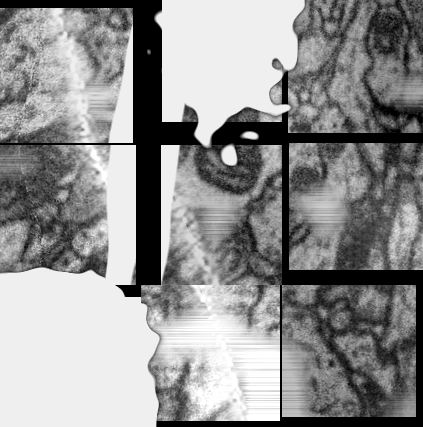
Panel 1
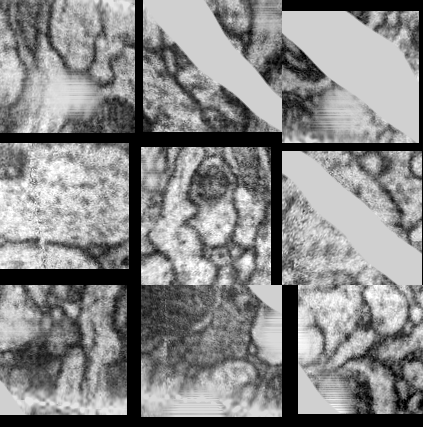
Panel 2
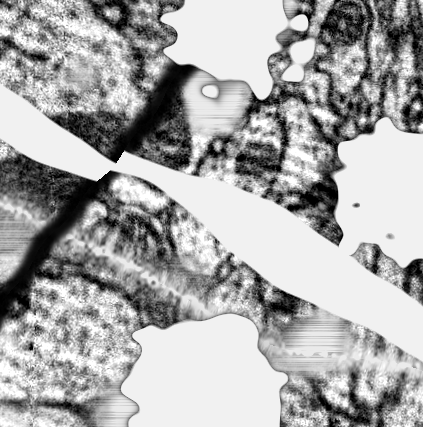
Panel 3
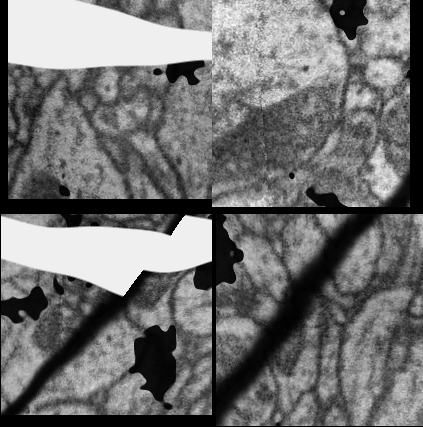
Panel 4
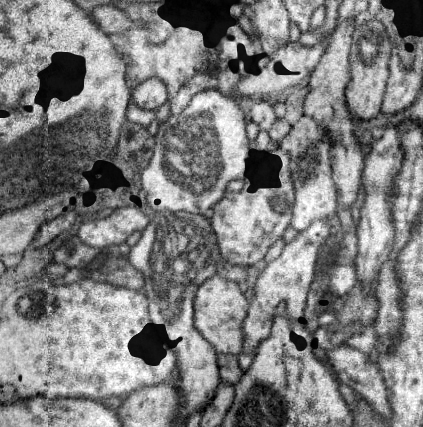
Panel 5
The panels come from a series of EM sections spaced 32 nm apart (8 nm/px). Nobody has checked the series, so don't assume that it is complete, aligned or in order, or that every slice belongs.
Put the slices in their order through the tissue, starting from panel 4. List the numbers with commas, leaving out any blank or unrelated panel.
4, 5, 1, 2, 3

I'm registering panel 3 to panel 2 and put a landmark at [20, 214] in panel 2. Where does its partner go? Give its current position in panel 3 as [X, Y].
[15, 367]

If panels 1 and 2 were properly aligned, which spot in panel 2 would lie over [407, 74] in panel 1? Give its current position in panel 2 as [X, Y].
[239, 214]

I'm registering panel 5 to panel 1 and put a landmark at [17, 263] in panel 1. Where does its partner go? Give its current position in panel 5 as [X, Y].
[24, 253]

